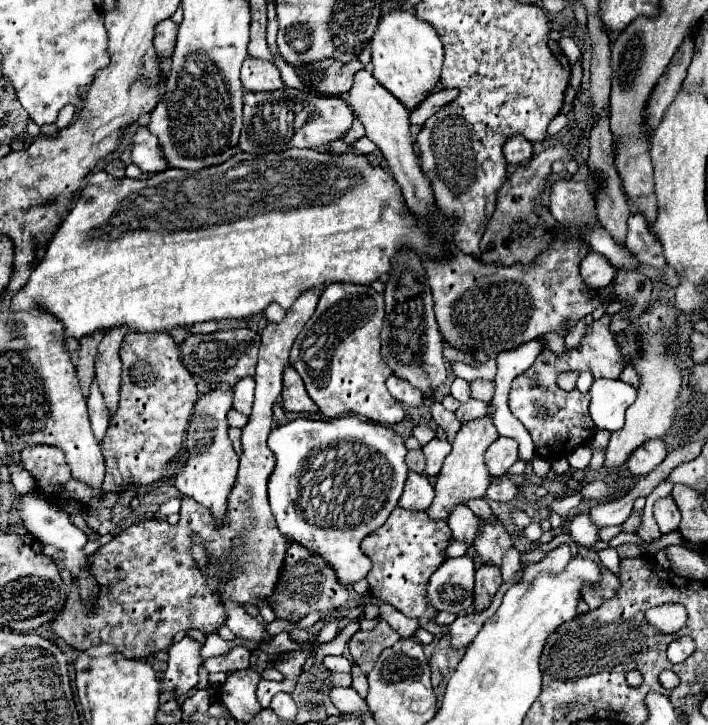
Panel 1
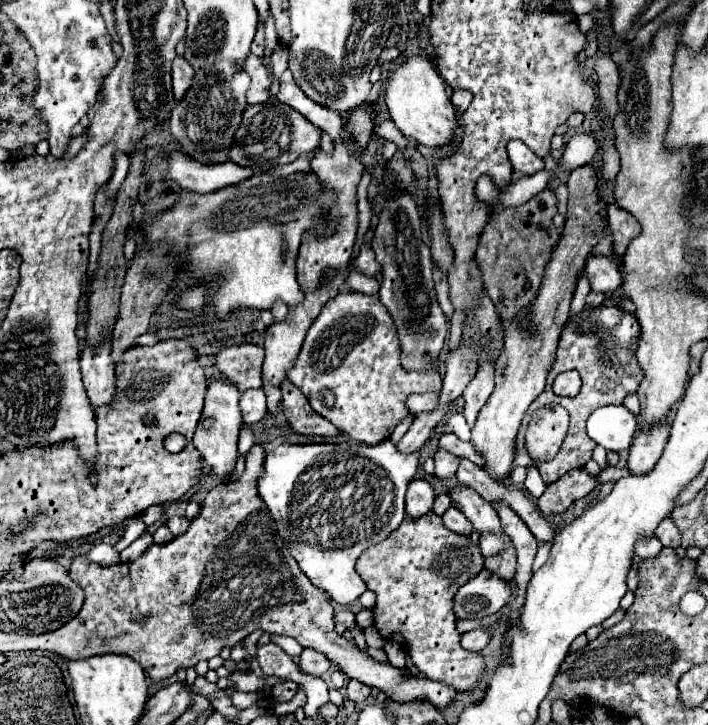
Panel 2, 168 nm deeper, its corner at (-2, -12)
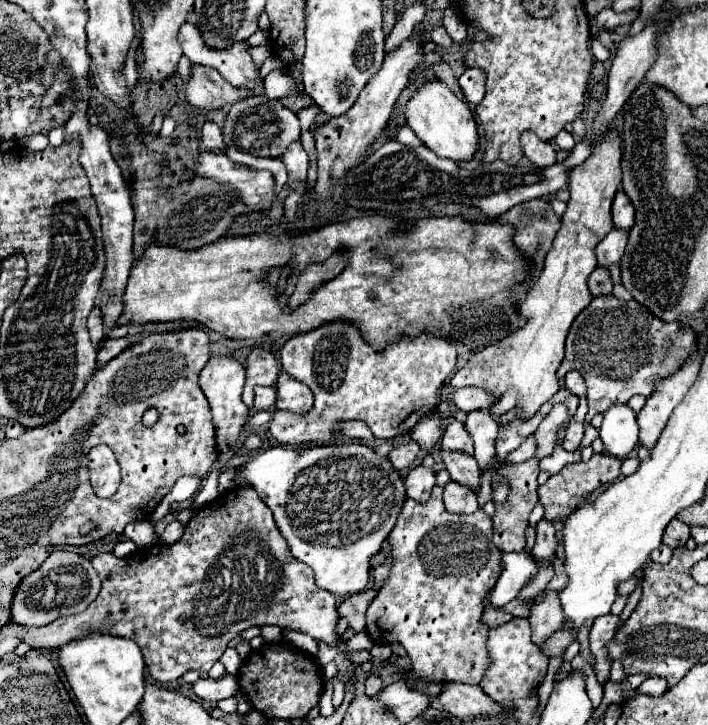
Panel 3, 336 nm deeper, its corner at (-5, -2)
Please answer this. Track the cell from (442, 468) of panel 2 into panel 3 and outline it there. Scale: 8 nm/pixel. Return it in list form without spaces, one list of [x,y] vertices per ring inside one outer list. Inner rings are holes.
[[[453,420],[453,422],[447,426],[447,430],[445,430],[445,434],[443,434],[443,440],[441,440],[441,448],[443,448],[443,450],[461,450],[461,452],[471,454],[471,450],[473,450],[473,446],[471,446],[471,436],[467,434],[463,422]]]

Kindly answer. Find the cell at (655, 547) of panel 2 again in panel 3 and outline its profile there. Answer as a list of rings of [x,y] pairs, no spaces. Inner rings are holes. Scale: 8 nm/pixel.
[[[659,546],[659,548],[655,548],[653,552],[651,552],[651,560],[653,562],[659,562],[659,564],[667,564],[669,560],[671,560],[671,554],[673,554],[673,550],[669,548],[669,546]]]

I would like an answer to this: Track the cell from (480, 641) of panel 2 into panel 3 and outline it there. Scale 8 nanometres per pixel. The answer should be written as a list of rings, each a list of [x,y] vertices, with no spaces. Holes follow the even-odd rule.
[[[487,606],[487,608],[485,608],[485,616],[483,616],[483,620],[485,620],[485,624],[487,624],[489,628],[495,628],[495,626],[499,626],[499,624],[505,624],[505,622],[509,622],[511,618],[513,618],[511,614],[507,614],[505,610],[495,608],[495,606]]]

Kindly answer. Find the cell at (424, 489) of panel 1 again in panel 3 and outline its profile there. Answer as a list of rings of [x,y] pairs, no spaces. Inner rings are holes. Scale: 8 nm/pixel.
[[[415,466],[405,476],[405,490],[407,496],[417,502],[427,502],[431,496],[431,490],[435,486],[435,472],[425,466]]]

